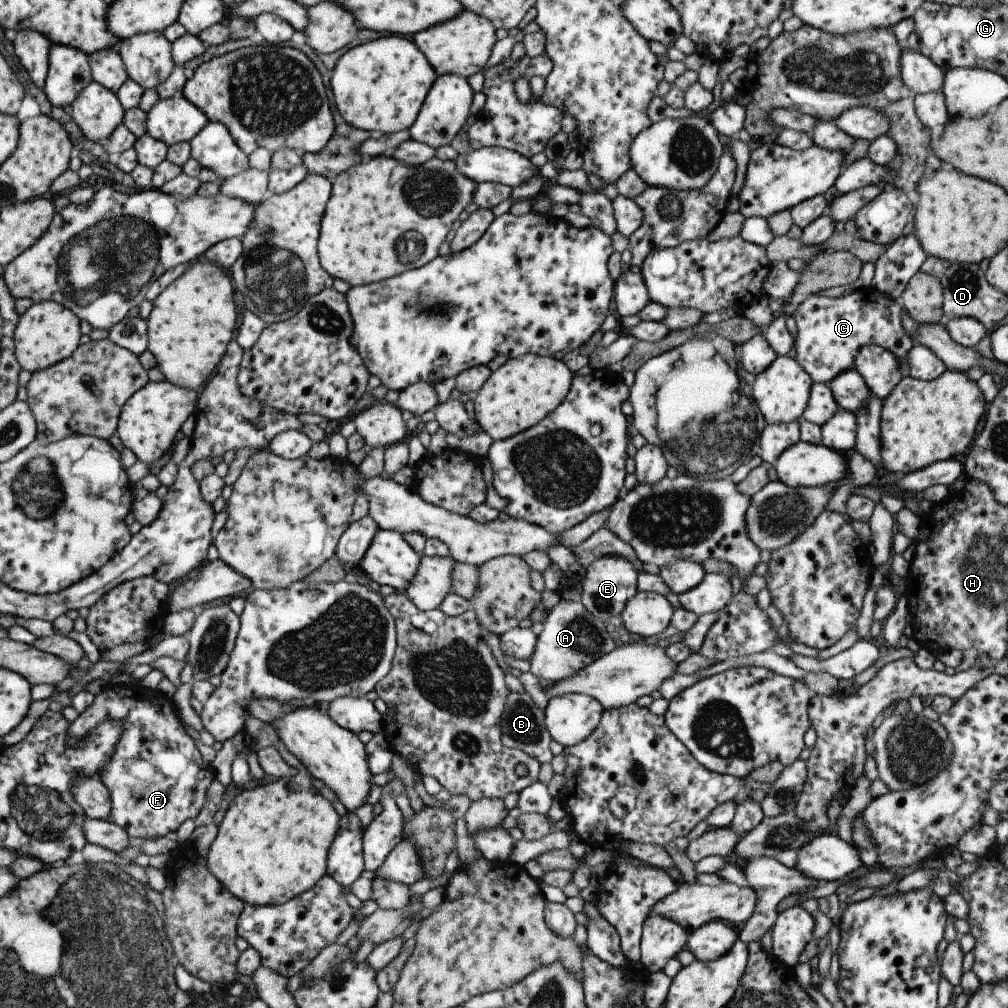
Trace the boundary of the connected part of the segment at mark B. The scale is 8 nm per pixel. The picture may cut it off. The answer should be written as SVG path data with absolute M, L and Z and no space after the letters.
M509 692L505 698L505 708L501 714L500 742L506 748L522 751L539 764L549 763L552 759L549 750L551 738L544 726L544 714L539 710L527 692Z

